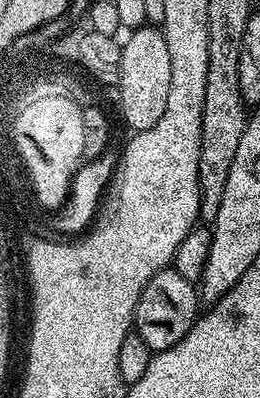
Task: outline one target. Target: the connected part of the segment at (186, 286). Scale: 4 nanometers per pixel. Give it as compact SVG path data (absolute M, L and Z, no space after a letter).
M168 266L149 278L145 290L141 290L141 298L135 307L133 317L134 331L143 339L145 346L151 348L152 353L169 350L169 346L177 346L185 334L194 326L200 315L201 296L192 281L181 278L174 267Z

